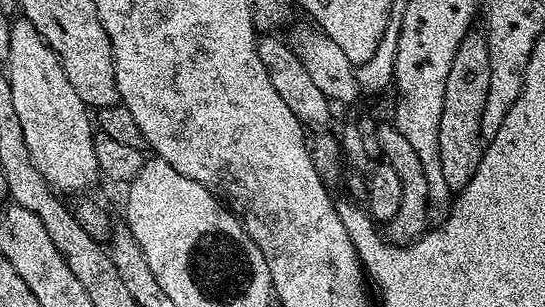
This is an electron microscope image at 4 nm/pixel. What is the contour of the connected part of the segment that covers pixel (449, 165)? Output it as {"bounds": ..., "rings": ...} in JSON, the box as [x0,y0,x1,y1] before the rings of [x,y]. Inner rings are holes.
{"bounds":[439,30,491,192],"rings":[[[470,30],[463,37],[459,49],[455,53],[455,61],[451,61],[451,70],[447,72],[447,89],[443,89],[443,113],[439,117],[439,165],[443,168],[443,178],[446,179],[450,192],[462,191],[475,177],[475,169],[479,169],[479,161],[483,150],[481,122],[483,121],[483,105],[487,105],[487,93],[491,89],[491,53],[489,42],[485,40],[480,30]]]}

